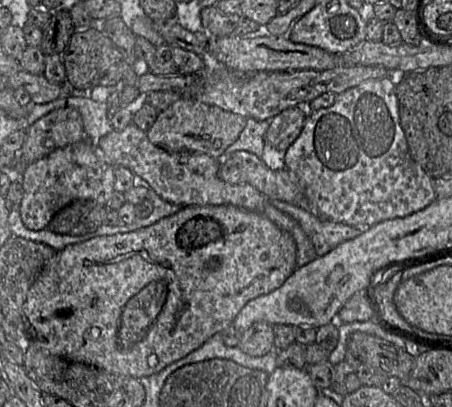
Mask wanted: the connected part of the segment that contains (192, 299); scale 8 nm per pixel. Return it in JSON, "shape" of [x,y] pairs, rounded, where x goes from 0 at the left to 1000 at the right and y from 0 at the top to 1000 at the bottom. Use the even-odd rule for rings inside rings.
{"shape":[[[518,504],[409,506],[392,523],[363,533],[334,555],[294,570],[206,582],[124,617],[62,713],[51,749],[53,848],[58,853],[64,840],[115,872],[181,889],[248,916],[303,931],[332,924],[416,872],[473,821],[513,799],[518,781],[549,740],[619,705],[653,663],[655,629],[655,597],[644,575],[619,563],[577,521],[535,514]]]}

